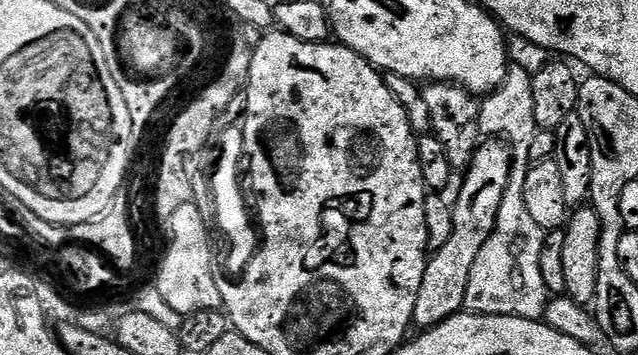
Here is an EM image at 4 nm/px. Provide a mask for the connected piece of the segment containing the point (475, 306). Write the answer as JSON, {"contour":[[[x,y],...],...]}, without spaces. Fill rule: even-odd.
{"contour":[[[512,65],[505,80],[495,91],[482,99],[479,107],[479,133],[487,140],[502,140],[511,147],[509,188],[485,248],[469,272],[469,288],[465,290],[465,307],[472,314],[496,314],[518,318],[542,319],[549,301],[547,285],[541,277],[541,248],[545,231],[532,219],[525,205],[525,176],[532,166],[529,148],[540,128],[533,116],[532,71]]]}

